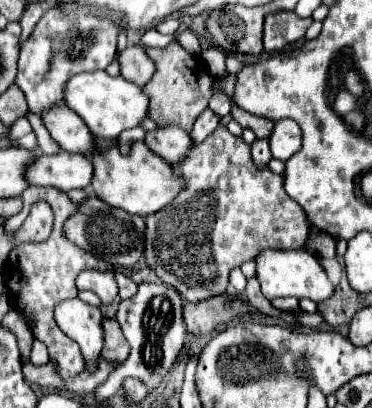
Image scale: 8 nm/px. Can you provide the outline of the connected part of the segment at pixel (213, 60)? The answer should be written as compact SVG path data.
M211 46L208 50L202 52L201 57L212 76L221 74L227 70L225 54L217 48Z

